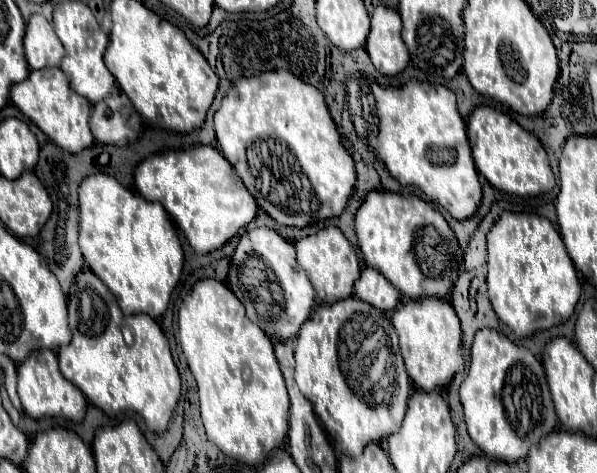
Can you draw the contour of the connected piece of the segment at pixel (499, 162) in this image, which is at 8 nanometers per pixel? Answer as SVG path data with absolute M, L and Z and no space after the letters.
M487 105L475 107L469 117L467 135L477 171L495 189L519 197L533 197L539 193L547 193L555 187L555 177L541 141L525 131L521 125L517 125L509 115Z

